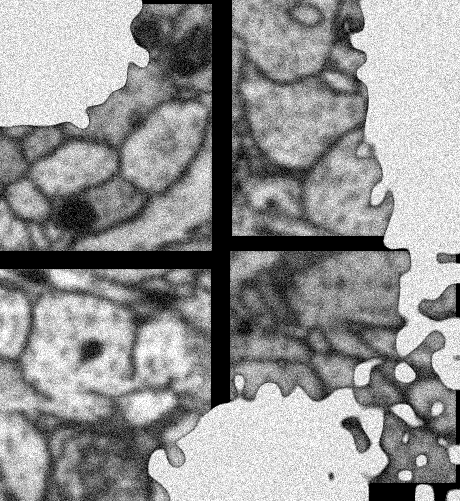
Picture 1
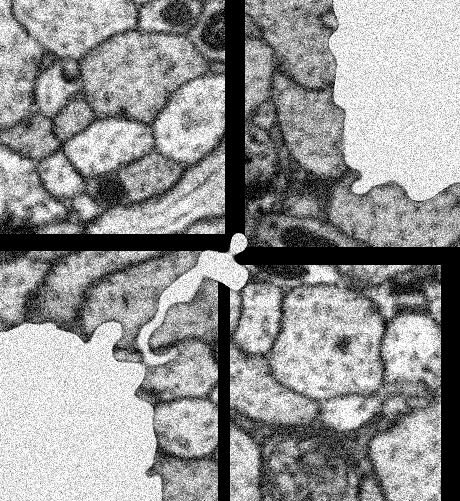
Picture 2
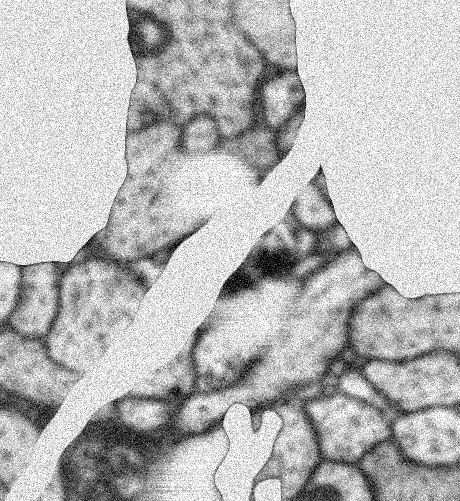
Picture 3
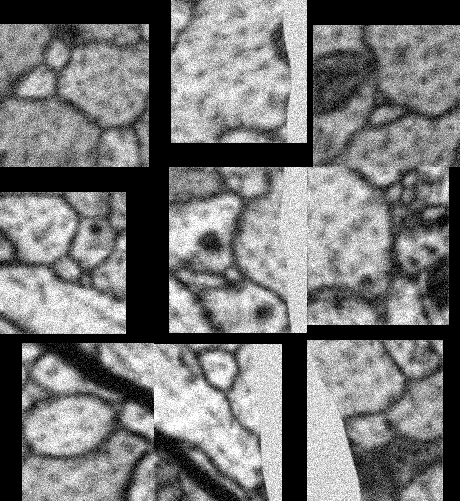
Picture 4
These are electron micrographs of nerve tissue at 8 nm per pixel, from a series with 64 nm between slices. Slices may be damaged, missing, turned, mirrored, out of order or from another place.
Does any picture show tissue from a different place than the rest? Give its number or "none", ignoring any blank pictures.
none

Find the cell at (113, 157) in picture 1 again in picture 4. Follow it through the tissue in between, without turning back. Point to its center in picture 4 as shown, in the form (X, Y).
(40, 227)

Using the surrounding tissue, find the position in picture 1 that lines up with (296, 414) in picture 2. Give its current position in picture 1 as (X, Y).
(86, 413)

